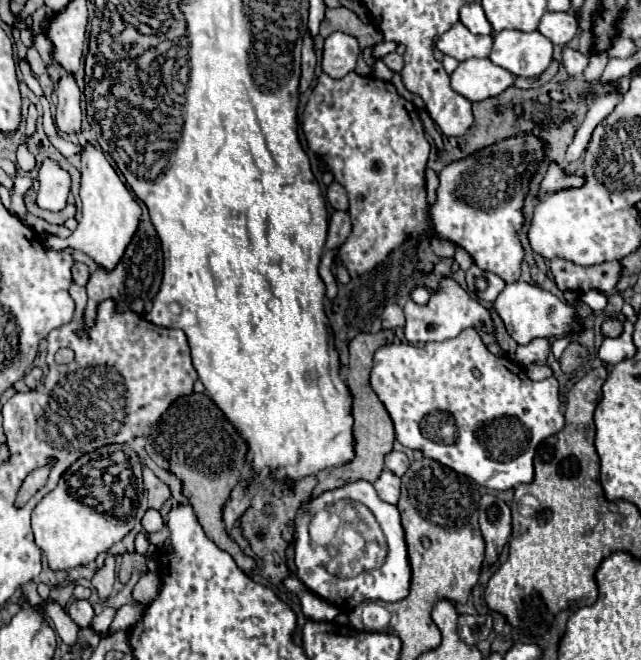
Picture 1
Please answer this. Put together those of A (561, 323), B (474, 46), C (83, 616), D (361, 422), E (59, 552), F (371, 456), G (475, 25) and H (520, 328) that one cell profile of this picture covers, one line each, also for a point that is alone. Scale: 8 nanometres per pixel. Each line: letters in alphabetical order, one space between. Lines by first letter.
A H
B
C
D F
E
G

